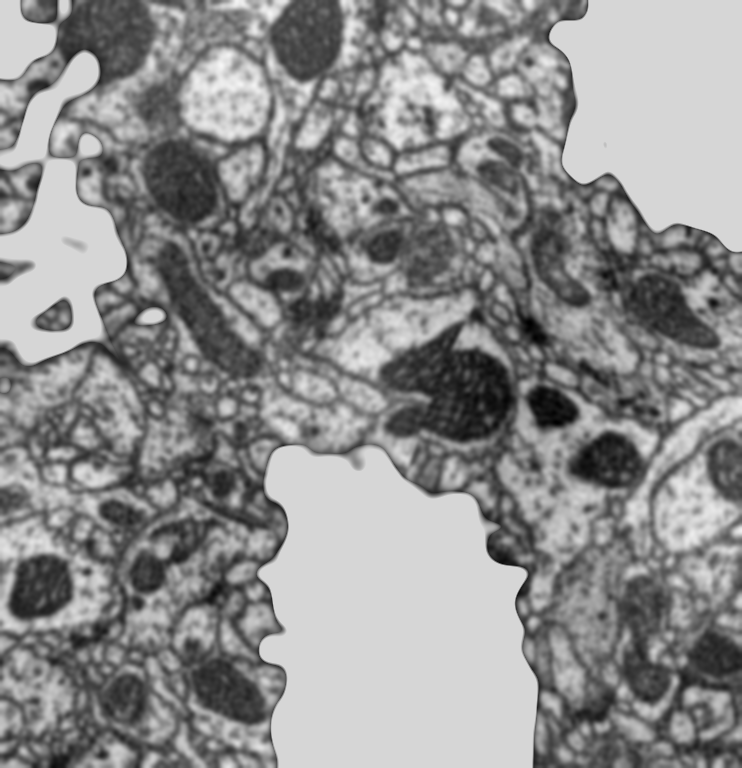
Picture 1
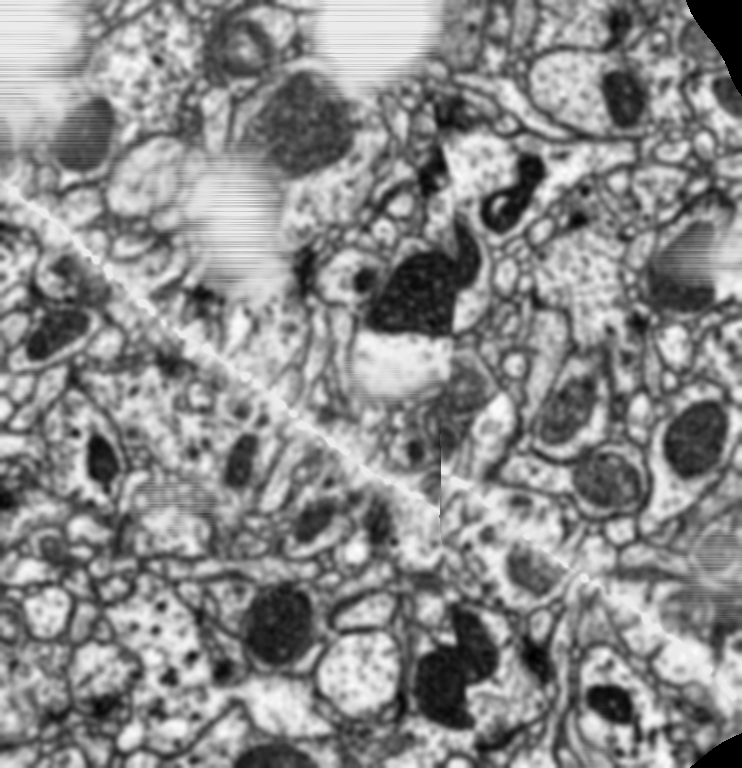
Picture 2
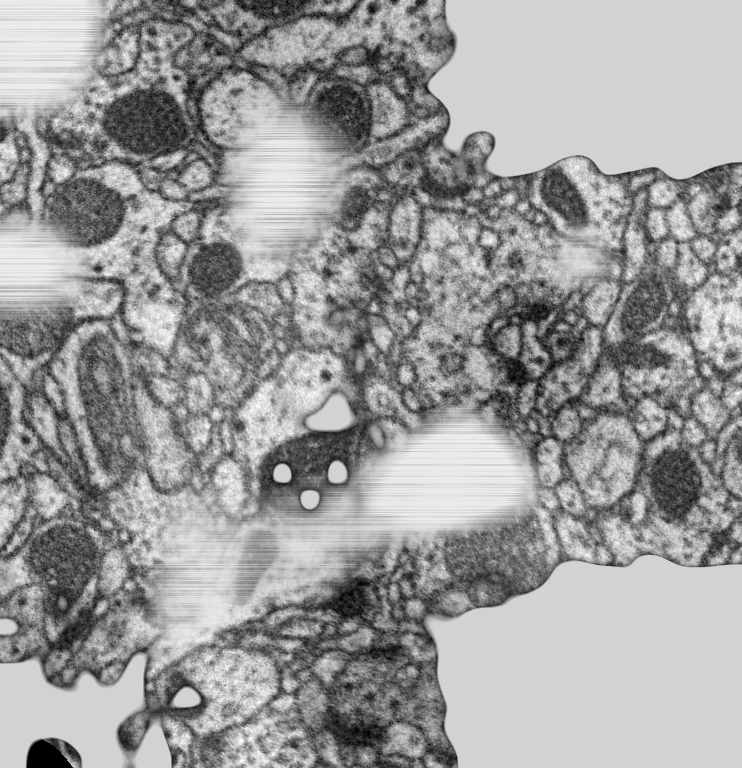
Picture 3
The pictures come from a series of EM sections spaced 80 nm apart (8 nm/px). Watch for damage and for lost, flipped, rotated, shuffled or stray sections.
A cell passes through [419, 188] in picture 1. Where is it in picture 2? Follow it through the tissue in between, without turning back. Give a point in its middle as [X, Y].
[545, 349]

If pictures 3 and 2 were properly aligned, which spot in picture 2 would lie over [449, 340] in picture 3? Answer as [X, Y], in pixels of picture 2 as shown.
[253, 360]

